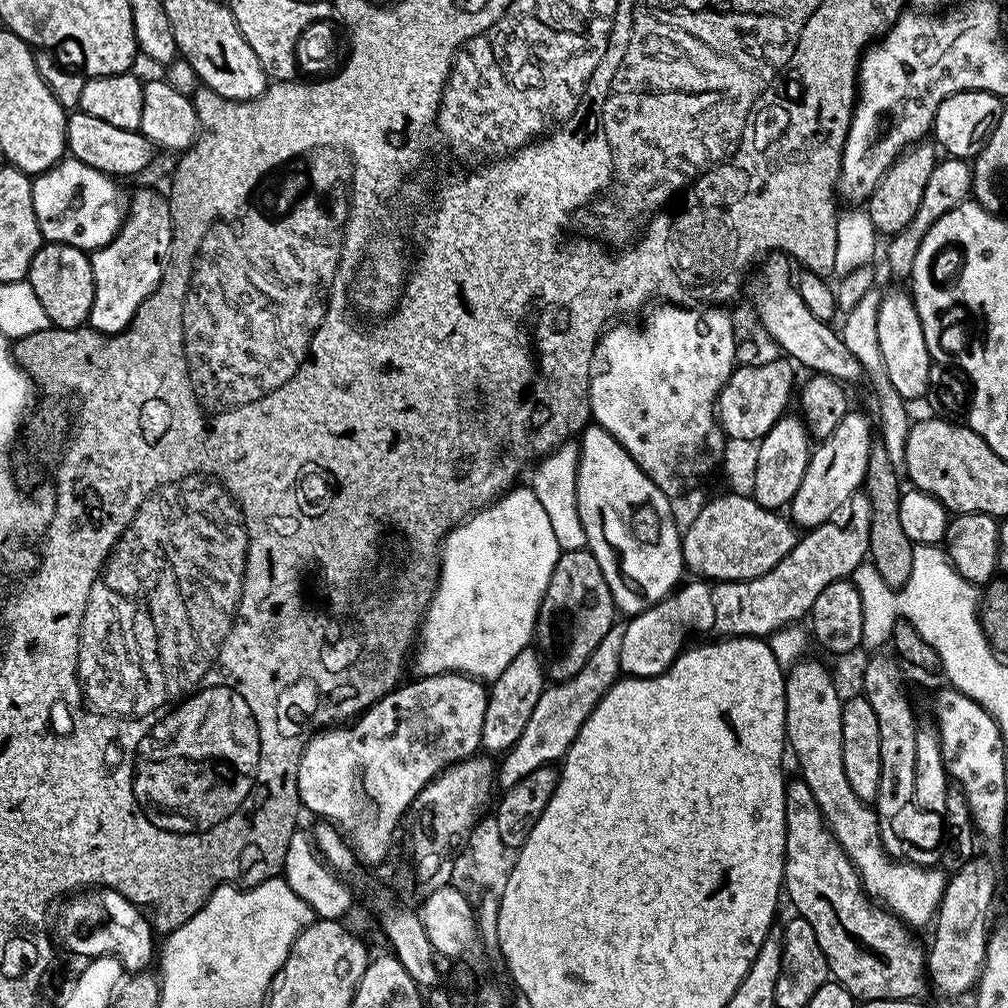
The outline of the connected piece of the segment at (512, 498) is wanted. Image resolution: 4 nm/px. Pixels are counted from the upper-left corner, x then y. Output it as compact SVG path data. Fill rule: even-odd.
M513 487L505 492L499 500L495 500L488 505L487 508L481 508L479 512L473 512L464 523L452 529L448 533L448 537L445 538L440 554L440 581L436 583L436 592L432 595L428 612L424 616L424 623L420 626L418 643L414 648L414 668L416 664L415 675L417 677L441 676L447 672L458 672L462 676L472 677L473 680L491 682L499 678L502 670L506 670L506 666L510 666L510 662L514 662L514 658L518 658L518 654L523 648L529 647L533 643L540 605L544 602L544 595L550 586L550 574L554 574L554 566L558 562L561 550L557 539L554 538L549 515L543 510L542 503L535 496L531 487L520 487Z

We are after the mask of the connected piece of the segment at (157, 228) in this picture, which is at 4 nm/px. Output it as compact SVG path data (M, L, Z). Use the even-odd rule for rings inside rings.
M140 188L131 193L126 204L124 225L105 248L91 253L94 274L94 302L88 315L88 324L105 336L124 331L134 318L138 306L158 286L164 273L164 261L172 241L170 206L163 195L152 188Z

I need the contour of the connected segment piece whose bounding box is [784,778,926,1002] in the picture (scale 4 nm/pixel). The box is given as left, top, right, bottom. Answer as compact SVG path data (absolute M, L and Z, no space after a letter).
M799 778L789 779L784 786L784 801L786 802L786 846L784 847L784 888L786 896L792 899L792 904L796 907L795 911L802 918L806 918L806 922L810 922L810 926L814 926L814 935L818 938L818 946L822 946L822 954L826 954L826 962L828 963L829 973L834 980L846 988L857 1001L865 1000L914 1000L923 997L924 982L926 986L926 948L915 940L913 929L909 928L905 921L900 917L889 912L887 908L873 901L872 897L864 891L864 884L860 881L860 875L856 867L852 865L852 860L846 854L846 850L842 850L840 843L834 838L834 834L828 829L828 824L824 821L822 810L818 808L818 802L814 800L814 793L810 790L810 786L806 786L806 782Z

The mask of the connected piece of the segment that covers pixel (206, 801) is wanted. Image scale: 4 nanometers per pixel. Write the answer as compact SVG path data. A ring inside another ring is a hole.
M220 668L204 680L204 688L208 692L200 692L196 700L188 700L180 712L156 712L156 716L148 716L148 720L136 720L140 726L140 740L128 748L128 792L132 792L132 804L136 804L136 812L144 816L144 824L156 828L156 832L165 832L168 836L208 836L208 832L216 832L220 824L228 824L248 800L252 800L252 792L256 792L256 784L260 784L260 760L264 760L264 728L260 728L260 720L256 720L256 712L252 712L252 704L248 704L248 696L236 688L236 684L228 684L228 680L216 680L220 676Z

